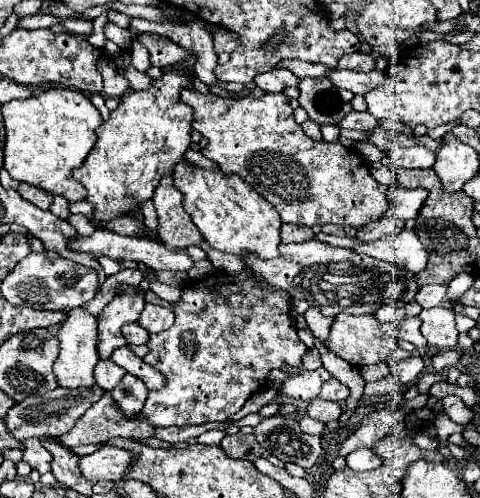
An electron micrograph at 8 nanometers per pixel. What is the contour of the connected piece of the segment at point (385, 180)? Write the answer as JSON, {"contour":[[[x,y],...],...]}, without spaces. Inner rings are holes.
{"contour":[[[373,162],[369,168],[371,168],[371,172],[373,172],[377,182],[381,182],[385,186],[395,186],[395,172],[391,168],[387,168],[381,162]]]}

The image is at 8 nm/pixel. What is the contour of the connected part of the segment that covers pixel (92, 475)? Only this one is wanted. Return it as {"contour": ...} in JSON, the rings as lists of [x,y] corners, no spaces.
{"contour":[[[103,446],[97,452],[79,458],[79,468],[81,474],[91,482],[99,482],[99,480],[117,482],[123,478],[129,462],[131,462],[129,452],[113,446]]]}

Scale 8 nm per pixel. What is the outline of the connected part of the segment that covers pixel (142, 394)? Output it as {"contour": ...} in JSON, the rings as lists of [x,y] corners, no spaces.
{"contour":[[[125,374],[121,384],[117,384],[117,388],[113,388],[111,396],[117,402],[117,406],[121,408],[121,412],[129,418],[137,416],[147,400],[149,390],[145,388],[143,380],[137,380],[137,376],[129,376]]]}

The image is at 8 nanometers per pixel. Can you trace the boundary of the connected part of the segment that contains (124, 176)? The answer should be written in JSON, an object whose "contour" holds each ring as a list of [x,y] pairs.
{"contour":[[[165,72],[163,78],[153,80],[149,90],[127,92],[109,120],[97,128],[97,144],[83,166],[73,170],[75,180],[87,188],[85,200],[95,208],[95,222],[103,224],[141,210],[143,202],[153,198],[161,176],[171,176],[173,166],[183,160],[193,132],[193,108],[179,98],[183,88],[191,88],[187,76],[183,72]]]}

